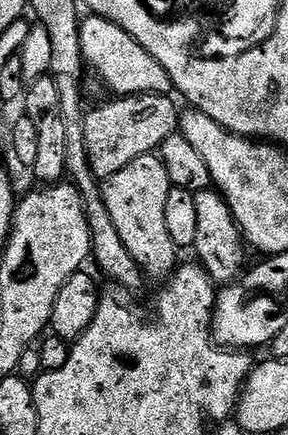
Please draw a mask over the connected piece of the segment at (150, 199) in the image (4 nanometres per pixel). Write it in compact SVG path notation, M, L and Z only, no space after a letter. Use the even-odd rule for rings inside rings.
M156 153L139 156L127 168L112 174L103 189L111 218L130 255L150 279L168 279L179 265L179 243L169 230L169 195L175 183L164 160Z

